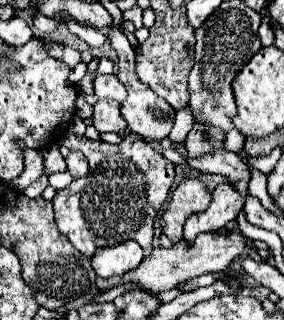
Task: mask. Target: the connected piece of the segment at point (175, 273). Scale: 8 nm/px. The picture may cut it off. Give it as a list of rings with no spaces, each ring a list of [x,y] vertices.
[[[229,231],[227,235],[201,233],[201,237],[197,237],[195,241],[189,241],[189,245],[179,241],[169,249],[153,247],[149,251],[149,255],[141,261],[141,265],[137,269],[133,269],[133,273],[125,273],[125,277],[113,277],[113,279],[105,279],[105,281],[99,279],[99,289],[107,291],[111,287],[119,287],[119,285],[127,285],[127,283],[139,283],[141,287],[151,289],[153,293],[169,291],[169,289],[175,289],[181,283],[187,283],[187,281],[201,277],[205,273],[225,269],[233,261],[235,255],[243,253],[243,249],[245,249],[245,237],[241,233],[233,233],[233,231]]]

